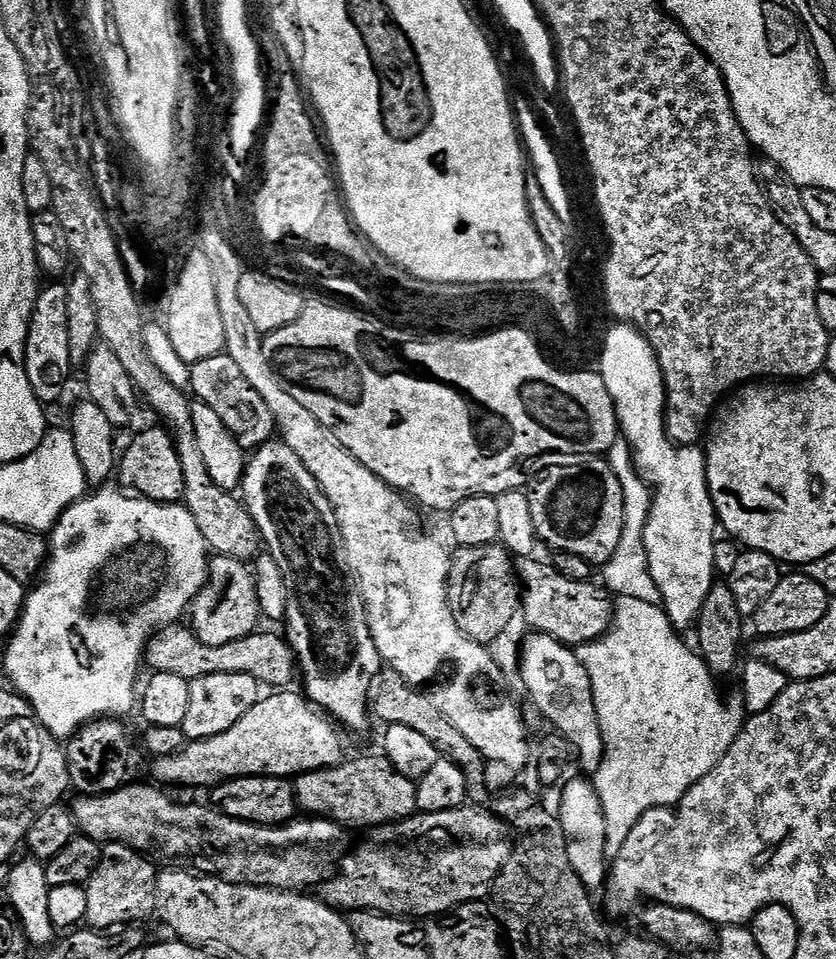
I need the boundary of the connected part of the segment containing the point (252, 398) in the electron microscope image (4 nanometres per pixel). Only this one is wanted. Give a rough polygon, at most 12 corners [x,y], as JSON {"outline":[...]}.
{"outline":[[227,354],[191,365],[190,392],[238,446],[277,435],[270,406]]}

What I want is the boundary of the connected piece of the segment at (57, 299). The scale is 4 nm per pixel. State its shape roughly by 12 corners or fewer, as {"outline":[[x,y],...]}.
{"outline":[[68,285],[41,287],[24,365],[51,406],[74,373]]}

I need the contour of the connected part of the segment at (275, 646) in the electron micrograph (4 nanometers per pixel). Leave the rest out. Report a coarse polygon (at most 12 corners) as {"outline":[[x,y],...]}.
{"outline":[[187,623],[152,635],[146,664],[189,682],[248,672],[284,690],[298,676],[295,648],[257,630],[211,644]]}

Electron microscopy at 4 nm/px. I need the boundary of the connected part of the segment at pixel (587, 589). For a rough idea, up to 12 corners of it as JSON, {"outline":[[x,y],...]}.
{"outline":[[519,561],[522,616],[569,646],[608,633],[614,600],[555,563]]}

